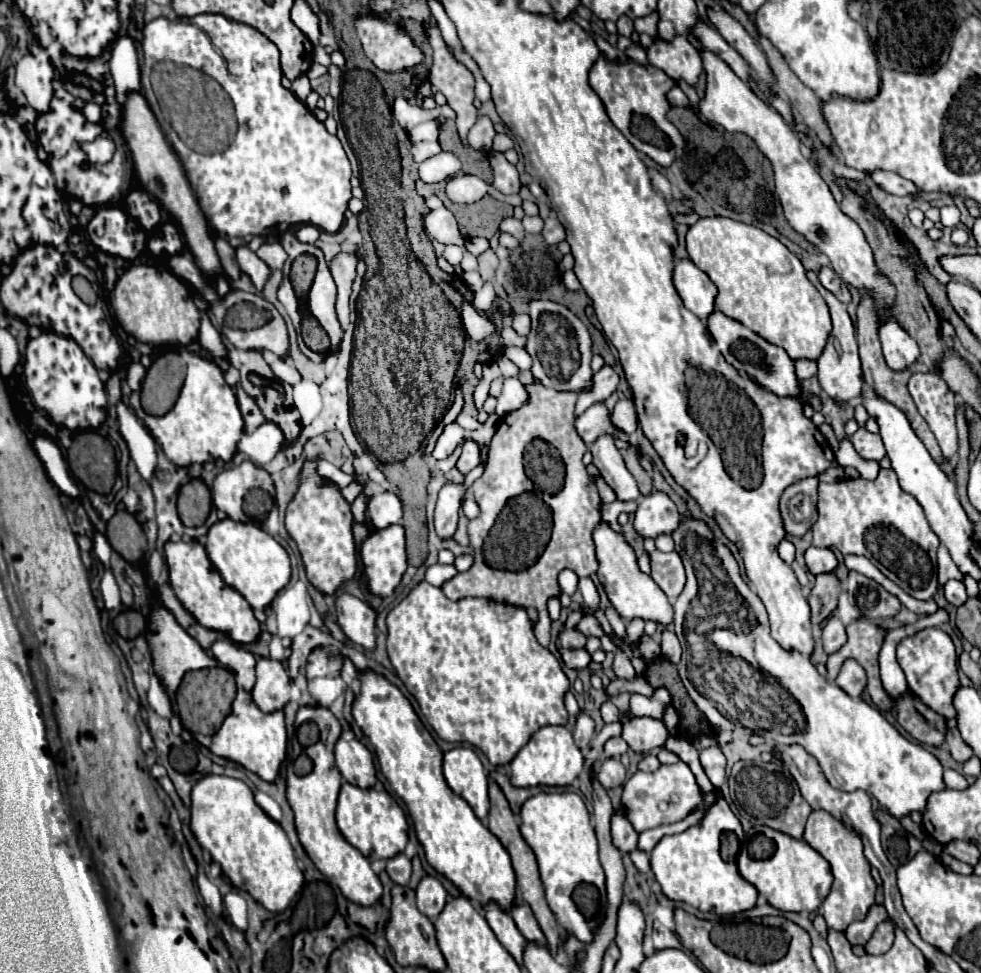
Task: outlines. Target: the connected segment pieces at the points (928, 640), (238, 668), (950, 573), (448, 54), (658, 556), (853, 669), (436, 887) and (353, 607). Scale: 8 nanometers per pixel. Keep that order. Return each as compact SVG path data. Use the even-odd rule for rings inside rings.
M925 628L911 638L905 638L897 644L897 662L905 672L909 690L919 696L931 710L943 714L945 718L955 716L953 696L959 690L957 676L957 654L951 638L939 628Z
M228 638L217 640L211 646L213 658L235 674L237 686L251 690L255 686L255 656Z
M943 544L937 550L937 572L939 572L939 584L945 584L951 578L961 578L959 568L951 560L951 556L947 554L947 548Z
M427 24L425 32L427 32L427 38L429 38L431 48L433 48L433 62L428 79L433 86L433 91L441 92L441 94L447 98L449 106L457 112L457 120L455 120L455 122L457 122L457 130L459 130L459 136L461 136L463 144L467 144L467 132L469 132L469 128L471 128L471 126L475 124L475 120L477 120L477 110L473 108L473 98L475 98L473 86L475 86L475 78L473 78L471 70L453 56L453 52L449 50L449 46L443 42L441 32L439 32L437 26Z
M651 538L644 539L644 549L651 554L651 578L669 596L669 600L675 602L675 598L681 594L685 586L685 568L679 554L659 552Z
M845 660L837 676L837 686L843 688L851 698L859 698L867 686L865 670L855 660Z
M425 876L417 886L417 908L433 920L439 916L445 902L447 890L443 888L443 884L433 876Z
M339 594L335 600L337 622L345 636L355 644L373 650L375 648L375 612L353 594Z

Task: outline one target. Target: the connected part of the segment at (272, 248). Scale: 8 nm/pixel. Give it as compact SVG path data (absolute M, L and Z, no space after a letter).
M267 242L261 244L261 248L257 250L257 256L269 268L277 268L277 270L281 270L283 264L285 264L285 260L287 260L287 254L285 254L285 250L283 250L281 244L267 244Z

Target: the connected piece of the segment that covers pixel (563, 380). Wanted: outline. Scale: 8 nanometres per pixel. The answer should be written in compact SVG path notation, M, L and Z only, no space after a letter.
M537 300L529 304L529 316L533 320L533 328L527 342L527 352L533 358L533 376L541 380L541 384L551 386L555 390L575 390L581 392L591 384L591 338L583 322L565 306L549 300Z

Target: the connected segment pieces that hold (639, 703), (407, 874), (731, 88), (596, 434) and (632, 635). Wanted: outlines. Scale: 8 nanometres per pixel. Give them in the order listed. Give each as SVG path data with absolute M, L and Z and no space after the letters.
M657 688L651 698L633 694L631 696L631 706L629 706L629 716L653 716L661 718L665 706L671 702L671 696L665 688Z
M397 854L387 860L387 874L395 884L407 886L411 878L411 860L405 854Z
M705 52L705 72L707 72L707 88L705 96L699 100L699 112L707 120L713 120L721 124L729 132L743 132L761 150L763 156L769 158L775 172L775 190L779 194L783 212L791 228L799 234L803 234L811 244L815 244L829 260L833 270L839 274L839 278L847 284L853 284L857 290L869 288L875 294L877 304L891 306L895 300L895 288L887 280L887 276L877 272L873 252L857 226L855 220L847 218L839 204L835 202L829 186L825 180L817 174L811 160L807 160L801 154L799 138L791 130L791 126L785 122L785 118L765 104L747 82L735 76L735 72L715 54Z
M605 402L593 404L587 412L583 412L583 414L575 420L575 426L577 426L577 432L579 432L579 436L583 438L583 442L585 442L587 446L591 446L591 444L595 442L595 438L601 438L603 434L611 434L613 438L621 438L621 440L625 440L627 444L631 444L631 446L637 450L637 454L643 454L643 452L639 450L639 446L633 444L627 434L623 434L621 430L615 430L615 424L611 422L611 416L609 416L609 410L607 410Z
M635 618L635 620L629 620L629 622L625 622L625 626L627 626L627 638L631 640L631 642L637 642L639 638L641 638L641 634L643 634L643 626L645 626L645 620L641 620L641 618Z

